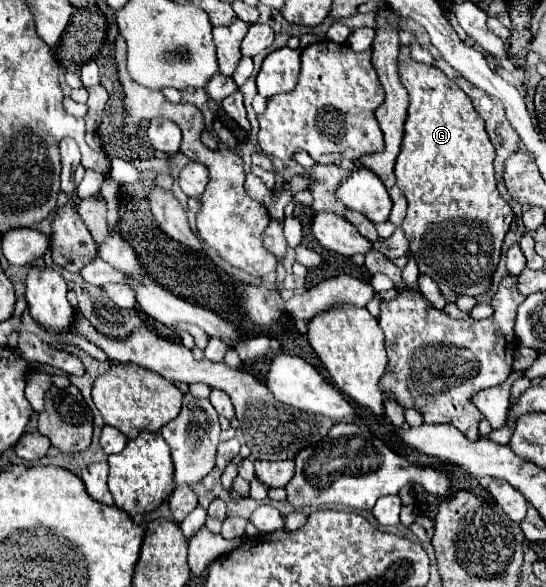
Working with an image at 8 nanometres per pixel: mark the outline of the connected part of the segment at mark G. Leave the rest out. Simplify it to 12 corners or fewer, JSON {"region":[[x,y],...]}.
{"region":[[399,54],[397,186],[419,274],[491,288],[513,220],[471,100]]}

